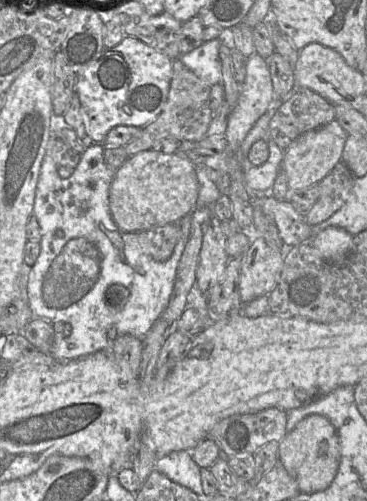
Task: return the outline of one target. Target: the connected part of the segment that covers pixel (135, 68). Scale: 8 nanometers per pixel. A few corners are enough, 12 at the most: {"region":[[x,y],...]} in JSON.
{"region":[[132,36],[77,74],[87,134],[144,128],[172,59]]}

